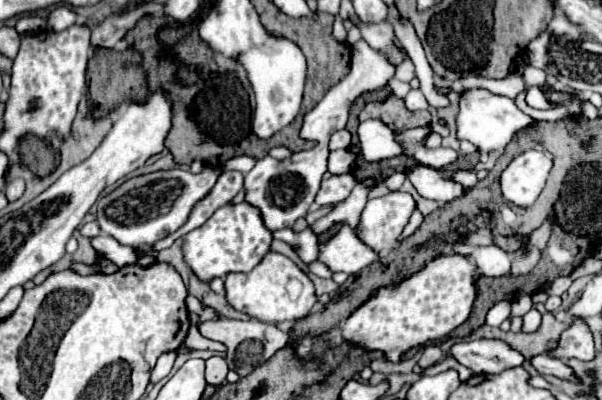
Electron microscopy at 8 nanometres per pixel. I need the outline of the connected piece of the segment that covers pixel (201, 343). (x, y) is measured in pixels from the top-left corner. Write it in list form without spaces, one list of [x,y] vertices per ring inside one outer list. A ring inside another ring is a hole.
[[[189,313],[190,328],[185,338],[185,345],[193,350],[210,350],[218,352],[226,352],[227,348],[222,343],[207,339],[200,335],[197,323],[199,317],[195,313]]]

